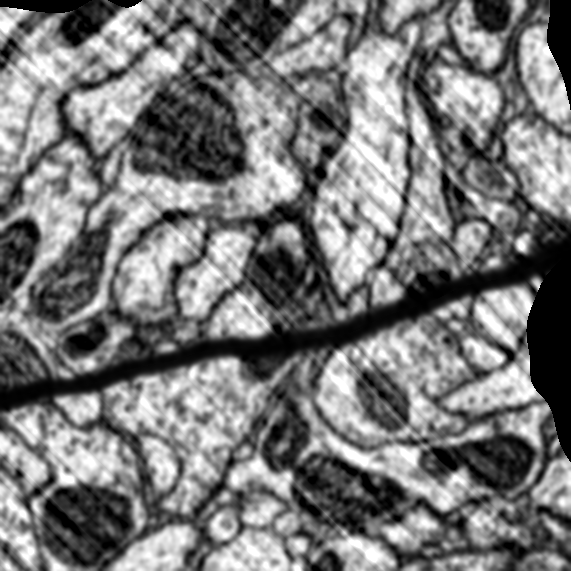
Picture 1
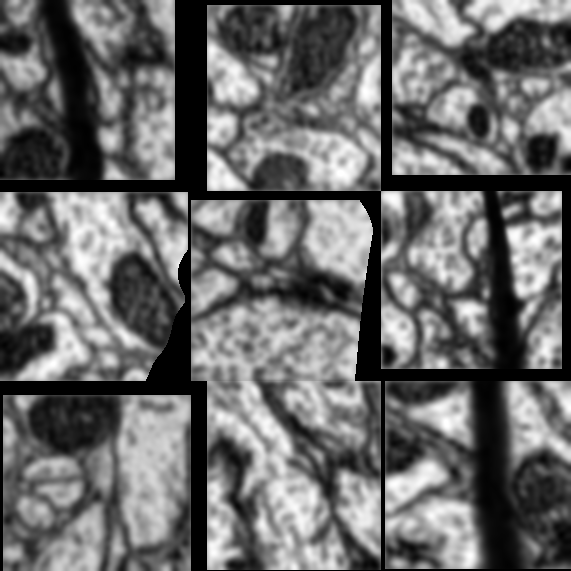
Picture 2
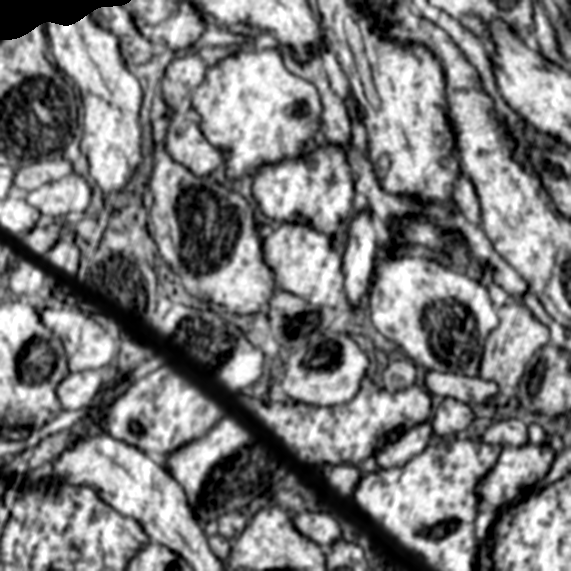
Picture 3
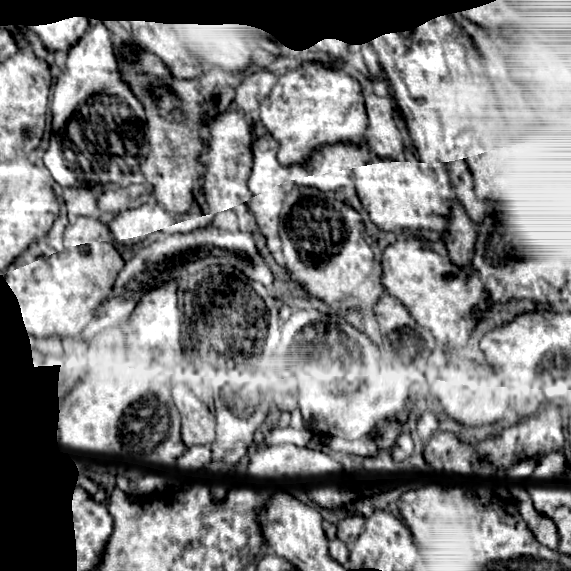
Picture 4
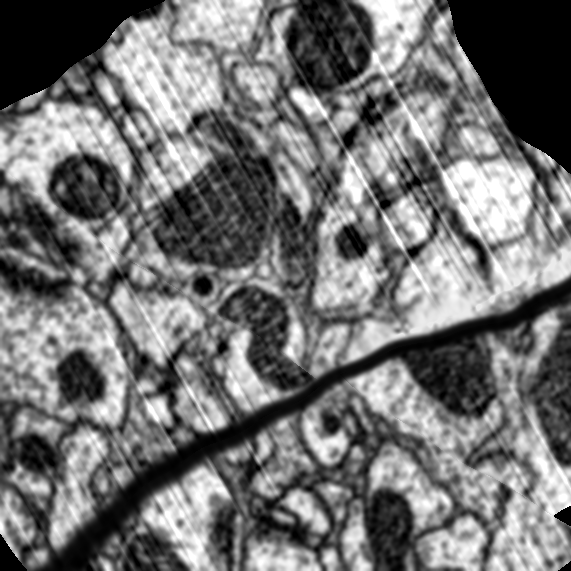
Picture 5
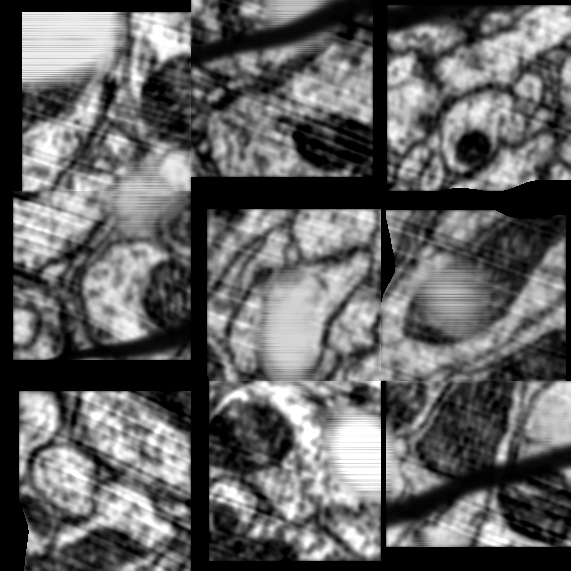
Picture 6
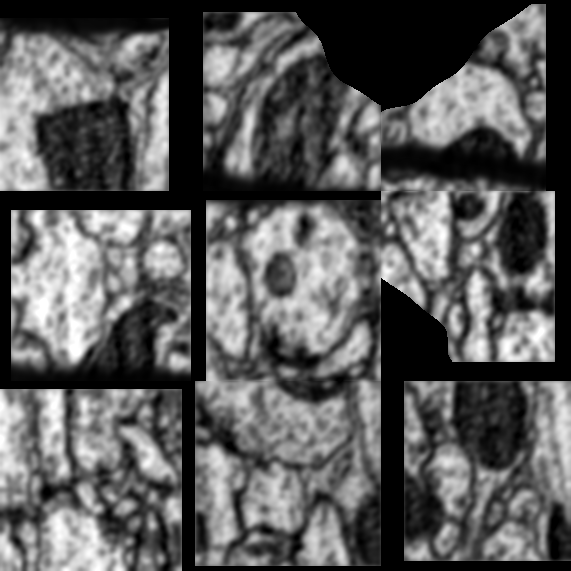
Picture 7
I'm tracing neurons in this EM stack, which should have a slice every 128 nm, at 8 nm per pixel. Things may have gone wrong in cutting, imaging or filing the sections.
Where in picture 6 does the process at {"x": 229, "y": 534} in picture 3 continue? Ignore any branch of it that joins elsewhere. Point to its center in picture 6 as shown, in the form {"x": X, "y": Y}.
{"x": 527, "y": 90}

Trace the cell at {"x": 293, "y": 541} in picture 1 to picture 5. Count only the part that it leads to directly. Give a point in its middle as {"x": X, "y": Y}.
{"x": 101, "y": 485}

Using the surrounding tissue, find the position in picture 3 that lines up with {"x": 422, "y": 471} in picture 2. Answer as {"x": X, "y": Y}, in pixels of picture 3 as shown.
{"x": 224, "y": 365}

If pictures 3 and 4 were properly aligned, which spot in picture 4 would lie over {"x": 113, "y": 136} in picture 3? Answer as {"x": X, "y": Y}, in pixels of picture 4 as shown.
{"x": 181, "y": 164}

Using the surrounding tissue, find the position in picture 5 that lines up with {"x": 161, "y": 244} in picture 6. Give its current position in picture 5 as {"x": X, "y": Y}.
{"x": 296, "y": 309}

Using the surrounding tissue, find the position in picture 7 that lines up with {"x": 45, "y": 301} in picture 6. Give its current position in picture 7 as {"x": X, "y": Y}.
{"x": 344, "y": 379}

